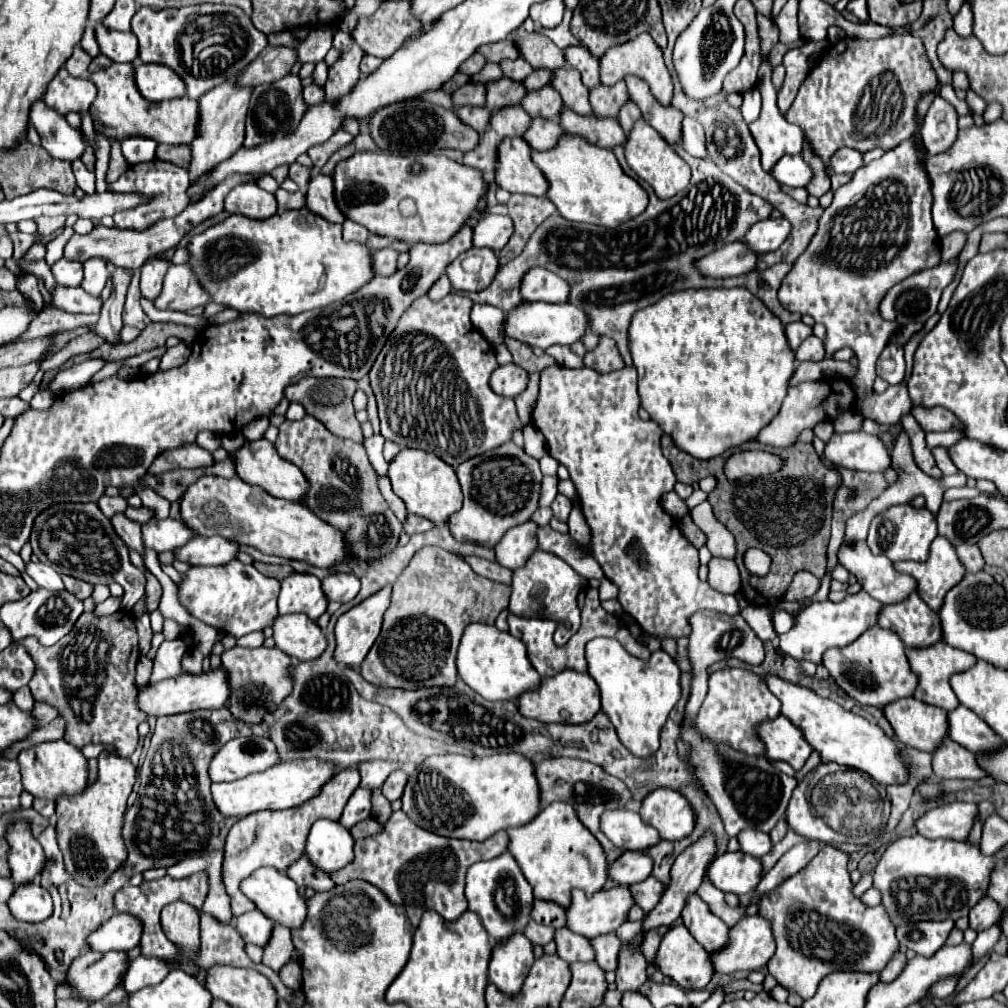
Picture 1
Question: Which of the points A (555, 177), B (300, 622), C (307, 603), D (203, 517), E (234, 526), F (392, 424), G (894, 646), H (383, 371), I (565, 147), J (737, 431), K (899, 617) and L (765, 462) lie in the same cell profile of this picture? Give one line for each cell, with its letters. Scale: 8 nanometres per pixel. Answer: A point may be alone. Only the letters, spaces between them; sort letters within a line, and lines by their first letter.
A I
B
C
D E
F H
G
J
K
L

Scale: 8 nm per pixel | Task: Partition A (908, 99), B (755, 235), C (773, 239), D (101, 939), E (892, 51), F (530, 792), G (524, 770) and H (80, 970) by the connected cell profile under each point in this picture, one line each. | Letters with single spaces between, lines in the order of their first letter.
A E
B C
D
F G
H

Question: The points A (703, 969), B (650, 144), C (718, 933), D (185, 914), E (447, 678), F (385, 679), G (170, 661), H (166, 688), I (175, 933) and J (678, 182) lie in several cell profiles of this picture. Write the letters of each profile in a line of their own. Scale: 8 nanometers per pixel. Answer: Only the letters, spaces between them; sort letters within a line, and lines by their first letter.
A
B J
C
D I
E F
G
H

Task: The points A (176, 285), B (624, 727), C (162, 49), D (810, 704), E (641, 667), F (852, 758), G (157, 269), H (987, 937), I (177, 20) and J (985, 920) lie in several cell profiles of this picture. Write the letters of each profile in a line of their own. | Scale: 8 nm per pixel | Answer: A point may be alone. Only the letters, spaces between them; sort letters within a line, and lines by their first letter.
A
B E
C I
D F
G
H
J

